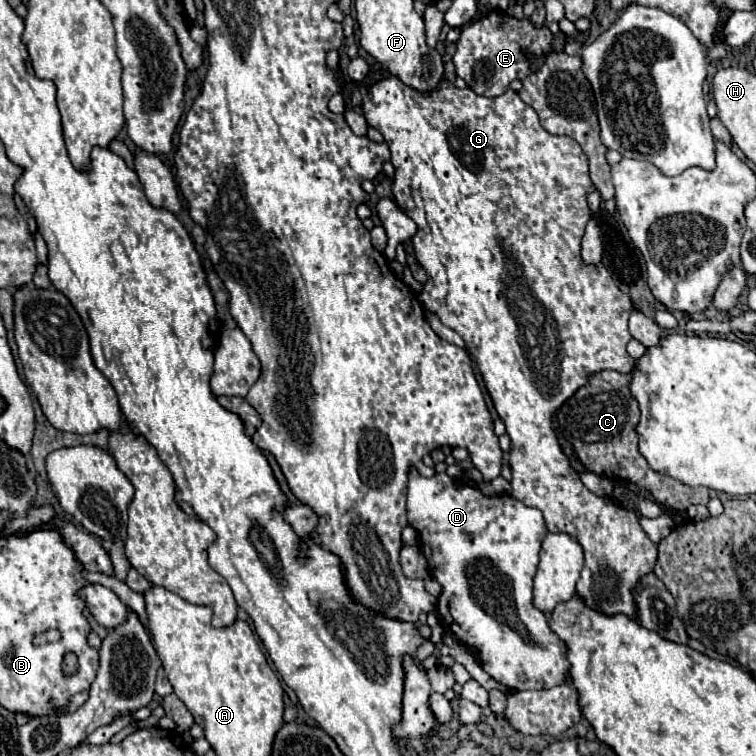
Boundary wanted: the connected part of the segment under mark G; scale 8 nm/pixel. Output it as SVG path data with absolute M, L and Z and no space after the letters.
M383 78L373 88L369 88L368 93L362 99L362 111L365 120L369 126L377 128L385 142L389 144L391 150L391 164L395 166L395 178L391 184L393 196L397 206L417 224L417 232L411 238L413 248L415 248L415 258L417 262L425 268L429 282L425 282L423 292L421 292L421 302L425 304L427 310L435 312L439 320L453 328L463 340L465 348L469 350L471 358L477 362L477 368L483 376L485 388L493 400L493 406L503 420L507 428L507 436L511 438L511 450L509 450L509 466L513 472L511 486L513 486L513 498L525 502L527 506L535 506L543 512L547 530L553 534L565 532L569 534L575 542L581 544L585 552L585 564L581 570L581 578L577 582L577 596L591 608L601 614L625 614L627 618L637 620L637 600L635 600L635 588L639 586L641 578L645 574L651 574L657 562L657 544L649 540L649 536L643 532L639 524L639 516L633 510L617 506L613 500L607 496L597 496L593 494L579 478L579 474L573 470L569 464L569 458L561 450L555 430L553 430L553 414L581 388L585 382L589 382L589 376L593 372L603 372L603 370L615 370L615 372L631 372L635 368L635 360L627 354L625 346L631 340L629 334L629 314L637 310L637 304L633 298L623 294L611 280L611 274L607 268L593 268L587 266L581 258L581 238L583 230L591 218L589 206L587 206L587 194L595 190L595 186L589 180L589 168L587 168L587 156L581 150L581 146L569 138L569 136L553 136L545 132L539 124L539 118L531 106L527 106L517 92L507 90L505 94L497 98L485 98L477 96L471 88L459 90L451 82L443 80L439 92L433 92L429 96L423 96L411 88L407 88L401 80L397 78Z

